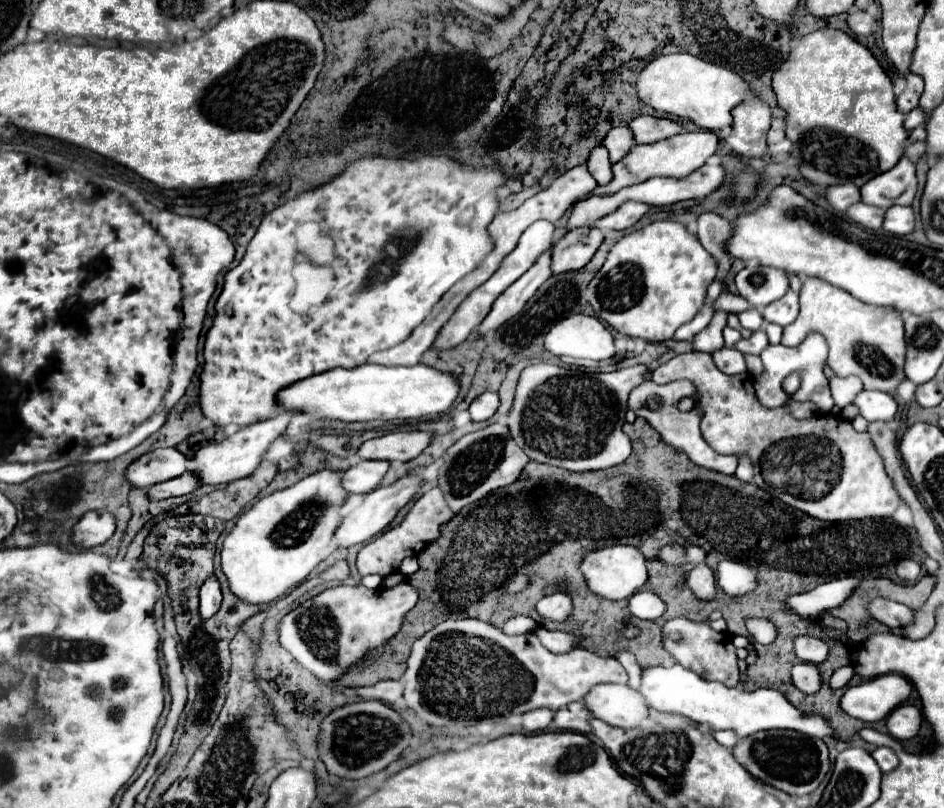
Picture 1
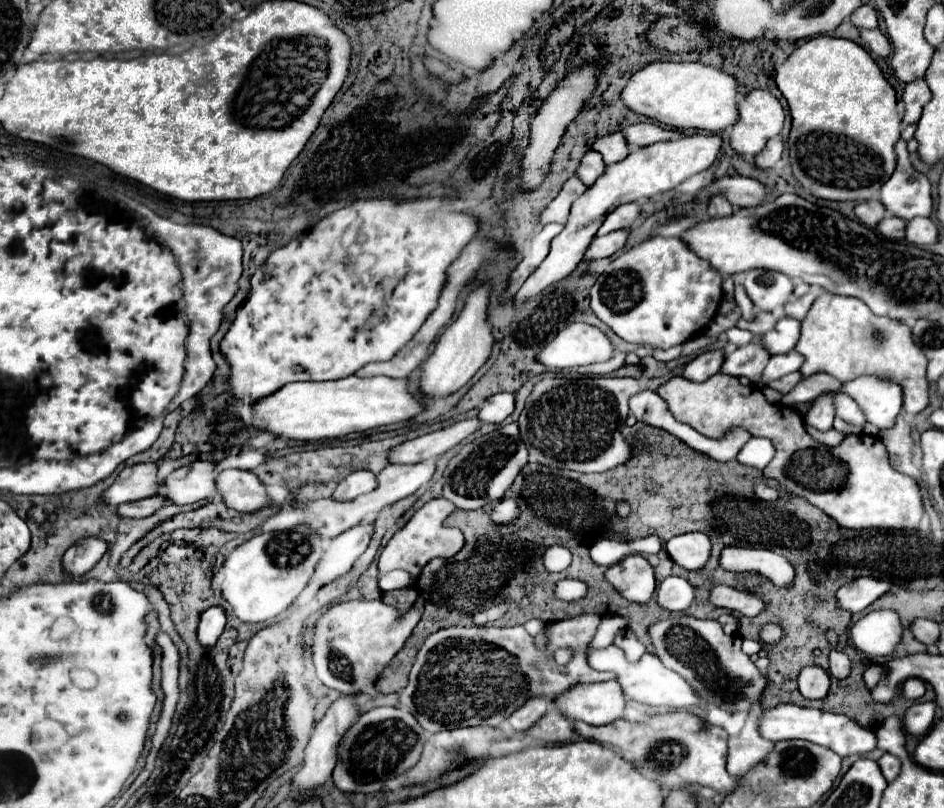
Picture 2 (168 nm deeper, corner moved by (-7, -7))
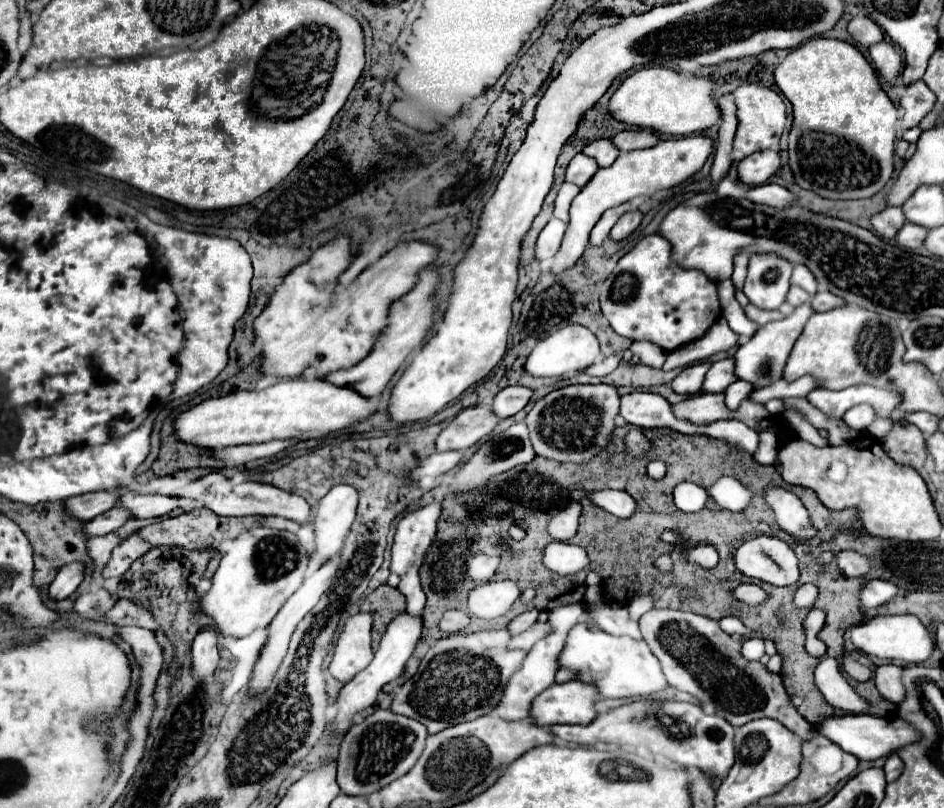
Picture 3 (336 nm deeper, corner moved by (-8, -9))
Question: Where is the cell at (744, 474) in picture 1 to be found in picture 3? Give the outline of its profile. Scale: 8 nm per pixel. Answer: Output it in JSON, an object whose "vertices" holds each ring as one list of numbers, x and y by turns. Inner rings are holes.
{"vertices":[[763,431,761,433,761,441,759,441,759,449,753,453,753,459,759,465,773,465,775,457,777,457,777,437,773,431]]}

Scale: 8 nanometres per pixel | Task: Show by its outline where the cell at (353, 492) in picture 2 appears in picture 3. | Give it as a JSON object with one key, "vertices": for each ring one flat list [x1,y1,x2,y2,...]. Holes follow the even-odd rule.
{"vertices":[[347,483,335,485,321,501,317,517,313,523,315,529,315,553,323,561,337,555,343,547,343,537,355,521,359,491]]}

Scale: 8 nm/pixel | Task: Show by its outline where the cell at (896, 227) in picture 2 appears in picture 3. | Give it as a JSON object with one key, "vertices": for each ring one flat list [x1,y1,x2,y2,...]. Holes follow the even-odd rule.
{"vertices":[[905,223,905,225,897,231,895,241,897,241,901,247,907,247,907,249,919,249,919,247,923,247,925,235,927,235,927,229,925,229,925,227,919,227,919,225,913,225,913,223]]}

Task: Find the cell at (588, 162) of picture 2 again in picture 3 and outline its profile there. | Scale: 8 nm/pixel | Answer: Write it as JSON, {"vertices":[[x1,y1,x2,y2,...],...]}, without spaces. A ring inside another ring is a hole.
{"vertices":[[579,153,573,157,573,161,569,163,567,167,567,175,565,175,565,181,569,183,575,183,577,187,583,187,587,181,591,181,591,177,597,173,597,161]]}

